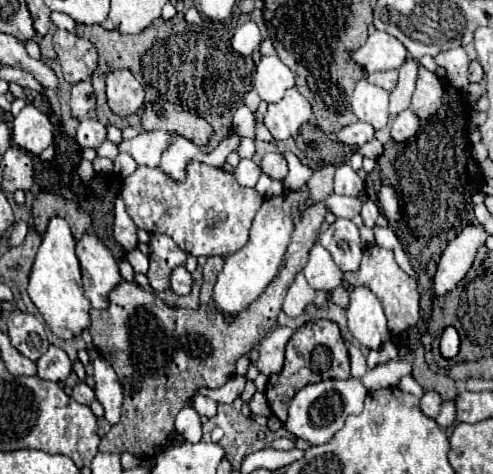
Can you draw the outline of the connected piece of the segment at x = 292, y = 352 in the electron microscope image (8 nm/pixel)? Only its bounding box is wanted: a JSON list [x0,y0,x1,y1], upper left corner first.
[267,320,349,422]

